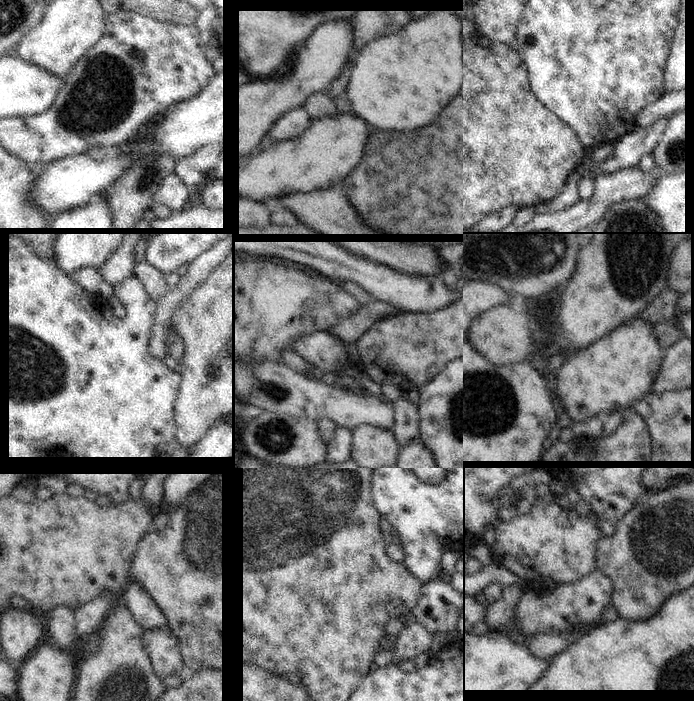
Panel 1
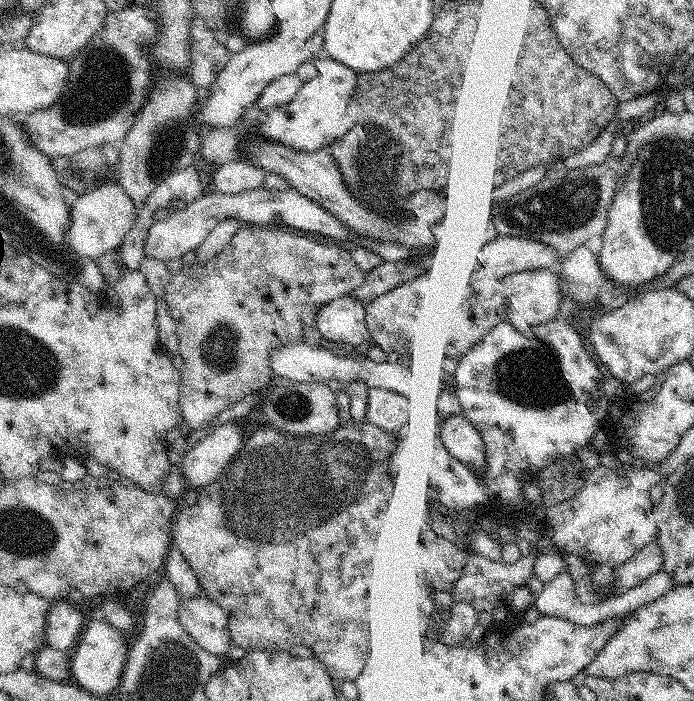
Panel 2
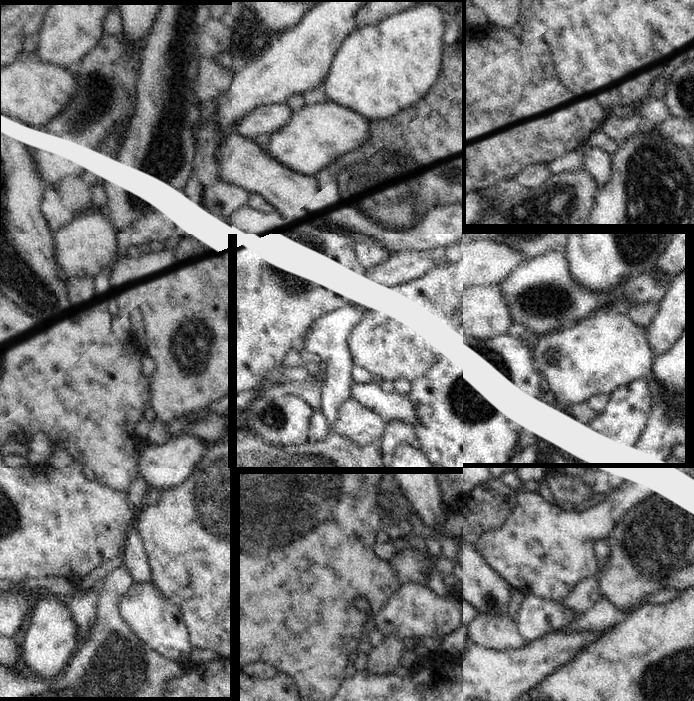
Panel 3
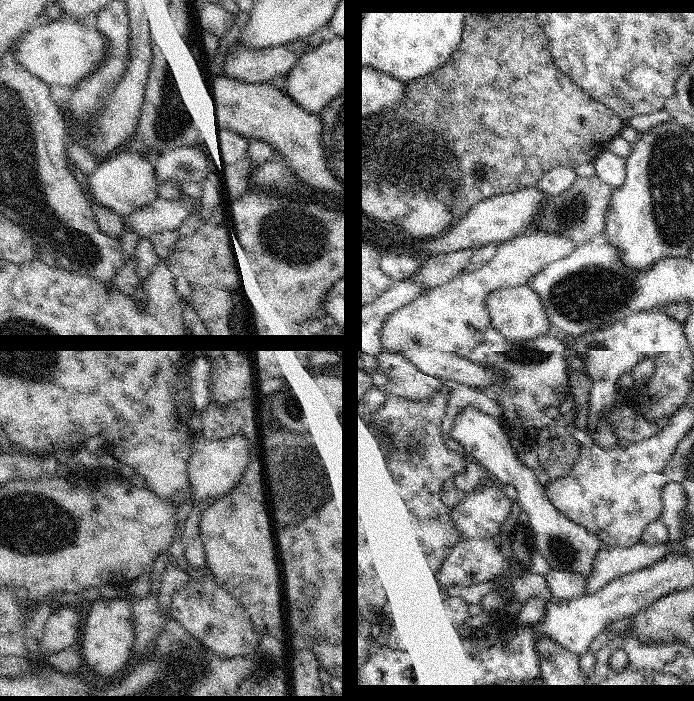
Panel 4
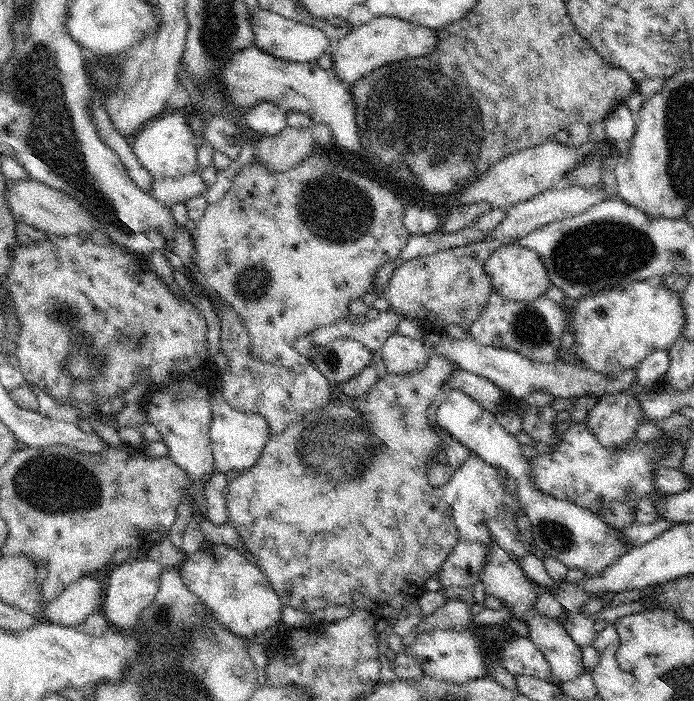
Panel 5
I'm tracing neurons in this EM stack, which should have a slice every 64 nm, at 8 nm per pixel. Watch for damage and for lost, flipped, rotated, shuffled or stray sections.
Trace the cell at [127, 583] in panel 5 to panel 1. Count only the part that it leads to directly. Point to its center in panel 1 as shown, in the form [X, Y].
[46, 682]

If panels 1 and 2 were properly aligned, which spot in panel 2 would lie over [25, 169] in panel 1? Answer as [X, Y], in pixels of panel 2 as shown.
[33, 164]

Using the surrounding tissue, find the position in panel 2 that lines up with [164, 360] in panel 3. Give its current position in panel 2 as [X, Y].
[194, 361]

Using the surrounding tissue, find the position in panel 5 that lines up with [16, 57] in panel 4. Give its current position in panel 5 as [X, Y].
[47, 22]

